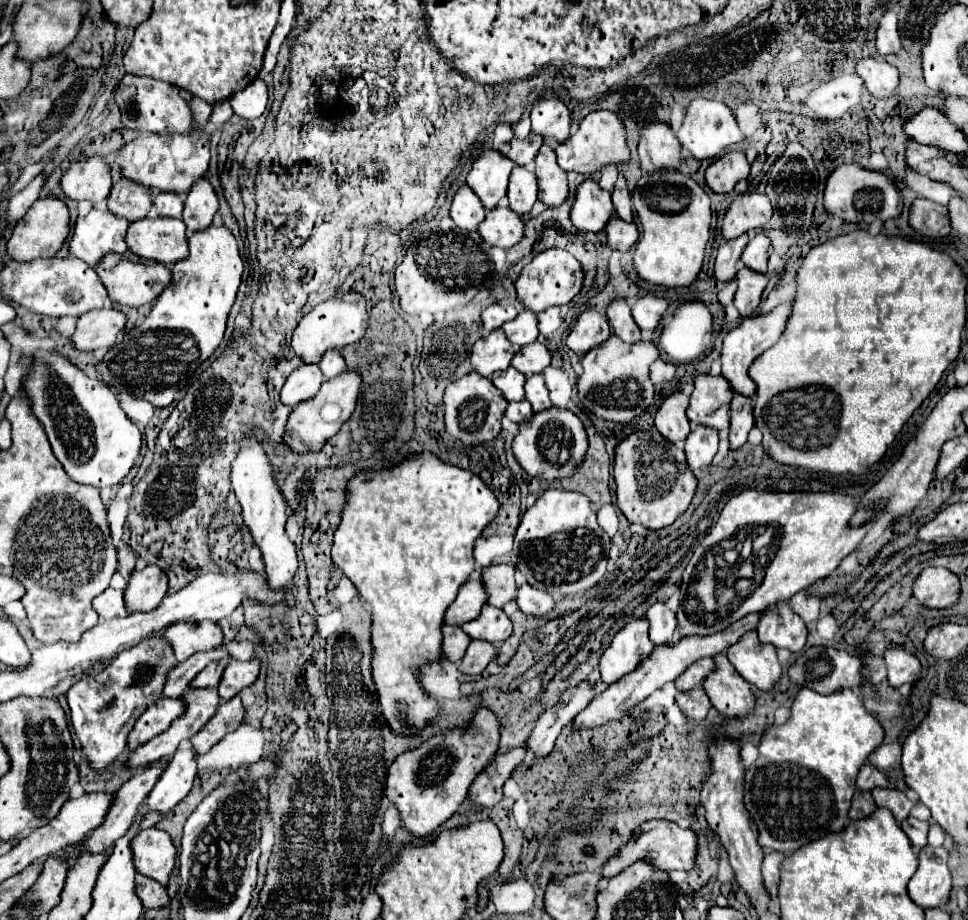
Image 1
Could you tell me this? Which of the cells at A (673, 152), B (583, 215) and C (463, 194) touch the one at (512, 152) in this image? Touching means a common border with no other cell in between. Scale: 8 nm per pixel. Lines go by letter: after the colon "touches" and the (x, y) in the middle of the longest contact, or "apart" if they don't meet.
A: apart
B: apart
C: apart

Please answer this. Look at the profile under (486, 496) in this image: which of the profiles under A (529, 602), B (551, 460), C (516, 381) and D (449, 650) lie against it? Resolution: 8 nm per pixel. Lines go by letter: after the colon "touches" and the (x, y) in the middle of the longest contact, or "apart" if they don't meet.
A: apart
B: apart
C: apart
D: touches (441, 643)

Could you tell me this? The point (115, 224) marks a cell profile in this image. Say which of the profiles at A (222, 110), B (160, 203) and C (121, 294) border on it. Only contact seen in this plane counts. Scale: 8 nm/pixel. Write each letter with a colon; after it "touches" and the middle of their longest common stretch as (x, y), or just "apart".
A: apart
B: apart
C: touches (108, 253)

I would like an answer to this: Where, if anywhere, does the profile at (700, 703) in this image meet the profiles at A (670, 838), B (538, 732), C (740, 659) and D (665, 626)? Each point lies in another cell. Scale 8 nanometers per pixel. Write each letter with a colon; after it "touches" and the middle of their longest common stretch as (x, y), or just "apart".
A: apart
B: apart
C: apart
D: apart

